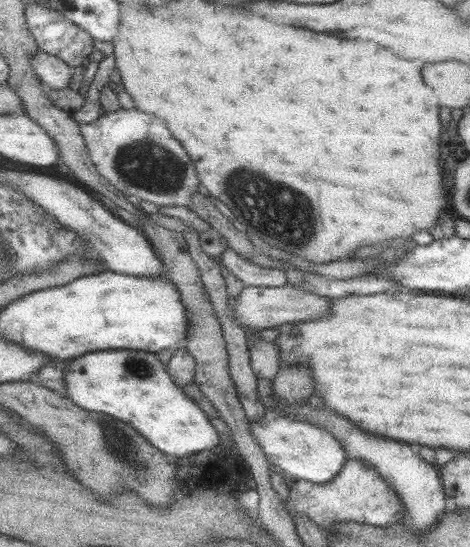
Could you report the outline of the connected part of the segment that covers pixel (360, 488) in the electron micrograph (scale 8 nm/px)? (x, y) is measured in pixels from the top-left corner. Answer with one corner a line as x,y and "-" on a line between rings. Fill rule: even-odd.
348,457
330,480
316,484
295,479
290,482
290,498
286,508
290,516
302,515
316,522
322,530
339,522
364,522
372,526
388,526
405,518
405,510
394,489
366,462

